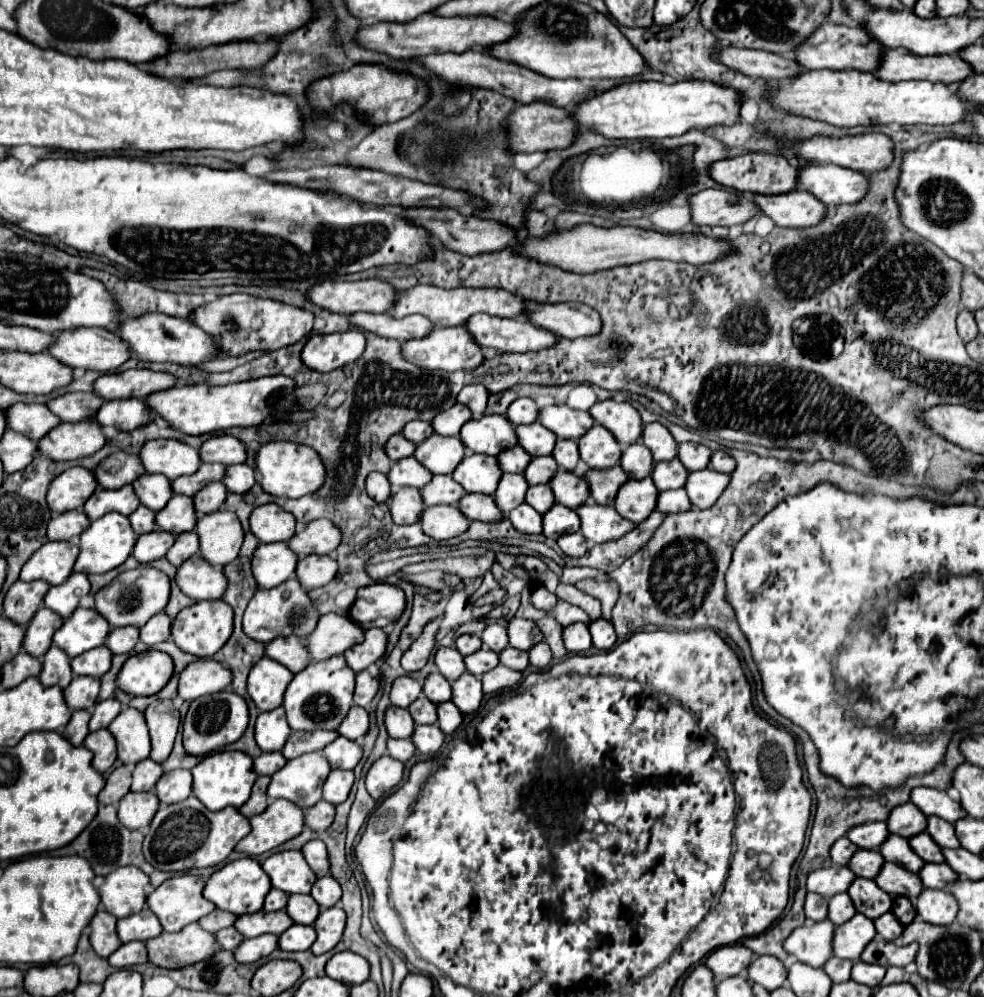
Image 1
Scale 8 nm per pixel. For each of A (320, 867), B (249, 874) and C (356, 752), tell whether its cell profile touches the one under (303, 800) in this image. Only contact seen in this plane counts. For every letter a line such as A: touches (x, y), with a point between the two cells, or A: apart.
A: apart
B: apart
C: touches (326, 759)

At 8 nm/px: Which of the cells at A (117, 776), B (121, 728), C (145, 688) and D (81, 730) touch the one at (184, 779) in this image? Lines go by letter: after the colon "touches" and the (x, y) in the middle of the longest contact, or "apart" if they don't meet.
A: apart
B: apart
C: apart
D: apart

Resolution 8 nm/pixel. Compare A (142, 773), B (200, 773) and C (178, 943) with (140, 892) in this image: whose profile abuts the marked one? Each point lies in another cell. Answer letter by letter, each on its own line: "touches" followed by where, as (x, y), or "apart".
A: apart
B: apart
C: apart

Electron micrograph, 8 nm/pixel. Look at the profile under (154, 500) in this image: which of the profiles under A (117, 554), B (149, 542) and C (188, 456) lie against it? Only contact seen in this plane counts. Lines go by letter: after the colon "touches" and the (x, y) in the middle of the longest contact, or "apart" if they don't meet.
A: apart
B: apart
C: touches (161, 474)

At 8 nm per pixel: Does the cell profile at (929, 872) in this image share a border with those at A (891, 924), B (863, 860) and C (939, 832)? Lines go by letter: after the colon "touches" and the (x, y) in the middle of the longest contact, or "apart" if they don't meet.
A: apart
B: apart
C: apart

